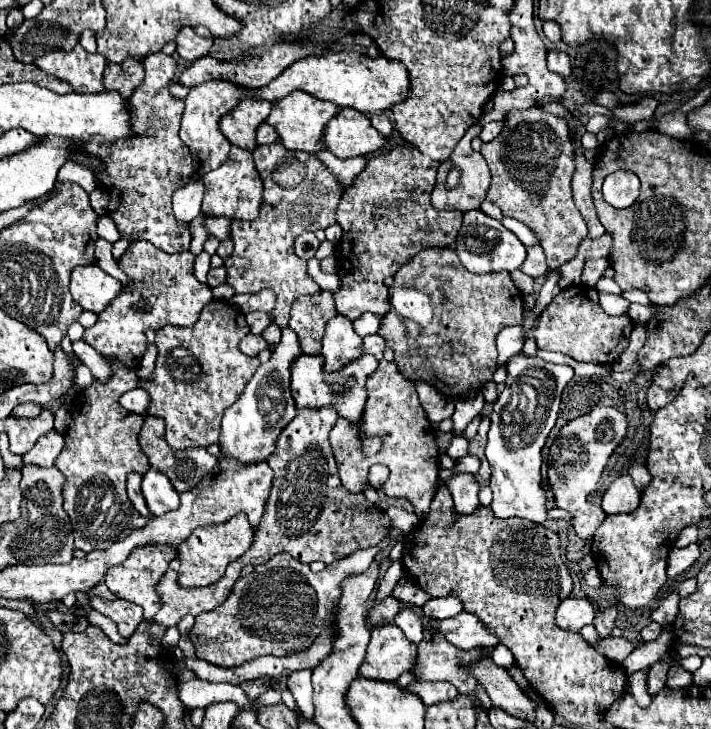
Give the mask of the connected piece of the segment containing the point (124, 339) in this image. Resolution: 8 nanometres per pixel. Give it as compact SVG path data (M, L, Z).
M135 241L133 245L129 245L129 249L119 259L119 267L133 279L133 285L127 285L121 291L121 297L117 297L117 301L113 301L113 305L109 305L109 309L105 309L105 313L99 313L97 323L93 327L85 329L83 341L89 343L99 353L121 361L125 367L137 369L139 363L141 363L143 351L145 351L145 343L147 343L147 339L145 339L147 327L161 329L165 325L185 325L185 327L193 325L193 321L197 321L201 309L213 299L207 285L203 285L195 279L193 261L195 261L195 255L189 253L189 251L167 255L167 253L161 253L161 249L157 249L149 241Z

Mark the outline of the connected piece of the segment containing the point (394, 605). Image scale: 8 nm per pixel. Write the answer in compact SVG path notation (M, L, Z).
M387 597L385 601L379 601L371 607L369 613L369 625L377 627L379 623L393 623L393 617L397 615L397 609L401 609L401 601L397 601L395 597Z

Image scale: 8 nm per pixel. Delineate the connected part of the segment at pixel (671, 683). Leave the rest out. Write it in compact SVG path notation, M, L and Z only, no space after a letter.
M681 665L671 667L667 671L667 687L669 689L683 689L683 687L689 687L689 685L693 685L691 673L687 673Z

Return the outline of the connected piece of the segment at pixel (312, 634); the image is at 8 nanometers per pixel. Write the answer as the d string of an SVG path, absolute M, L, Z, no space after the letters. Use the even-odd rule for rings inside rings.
M381 547L357 551L325 567L321 573L313 573L309 565L293 559L289 553L273 555L267 563L257 565L253 573L239 577L221 607L195 617L189 633L195 655L219 667L239 667L261 655L283 657L305 651L321 629L329 625L341 579L363 573L379 551Z

